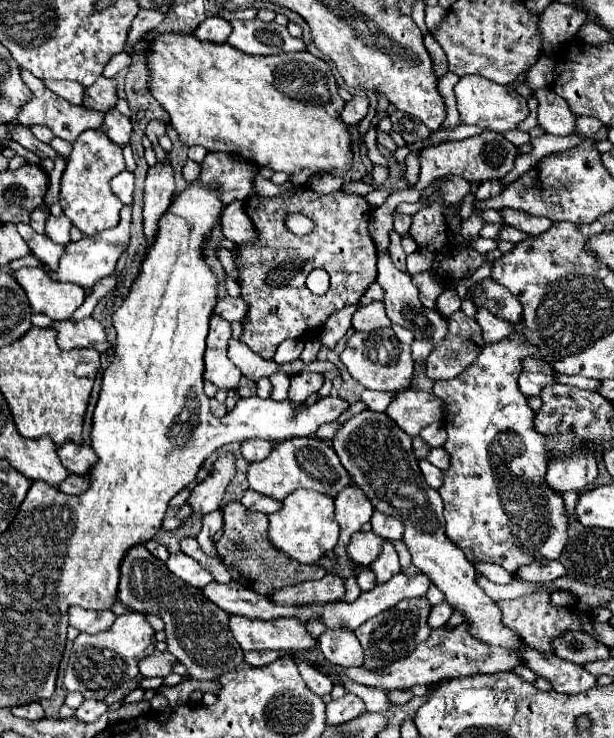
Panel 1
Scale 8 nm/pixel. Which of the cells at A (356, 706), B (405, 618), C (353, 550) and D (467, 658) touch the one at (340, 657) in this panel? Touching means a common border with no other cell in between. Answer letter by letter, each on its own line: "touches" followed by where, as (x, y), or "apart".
A: apart
B: touches (360, 645)
C: apart
D: touches (351, 666)

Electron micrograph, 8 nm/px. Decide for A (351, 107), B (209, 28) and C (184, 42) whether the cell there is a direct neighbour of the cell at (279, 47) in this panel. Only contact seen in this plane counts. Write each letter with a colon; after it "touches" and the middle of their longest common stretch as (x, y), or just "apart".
A: apart
B: touches (230, 32)
C: touches (262, 54)

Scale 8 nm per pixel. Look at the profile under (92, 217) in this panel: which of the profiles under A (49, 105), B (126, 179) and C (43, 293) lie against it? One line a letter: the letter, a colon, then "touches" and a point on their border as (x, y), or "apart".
A: touches (83, 131)
B: touches (112, 190)
C: apart

